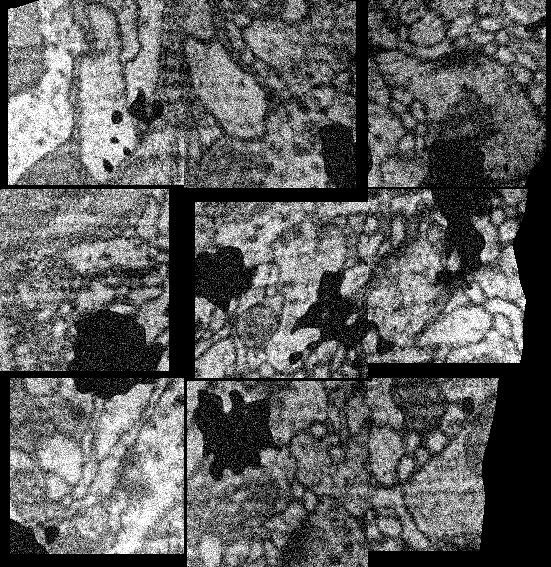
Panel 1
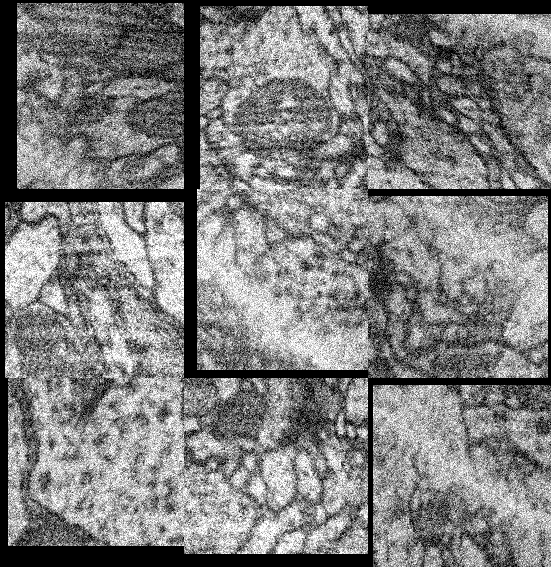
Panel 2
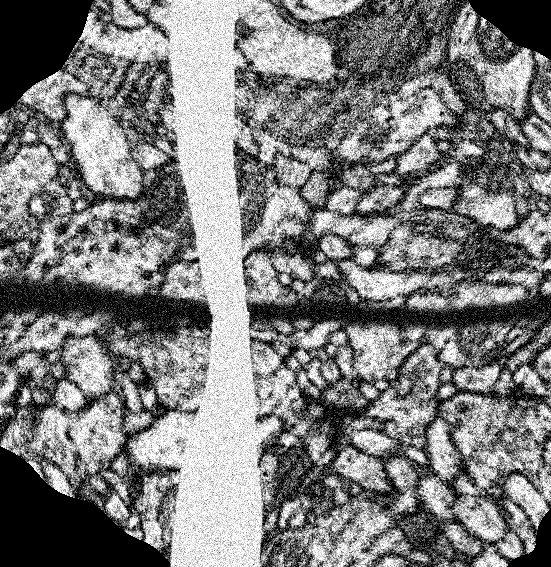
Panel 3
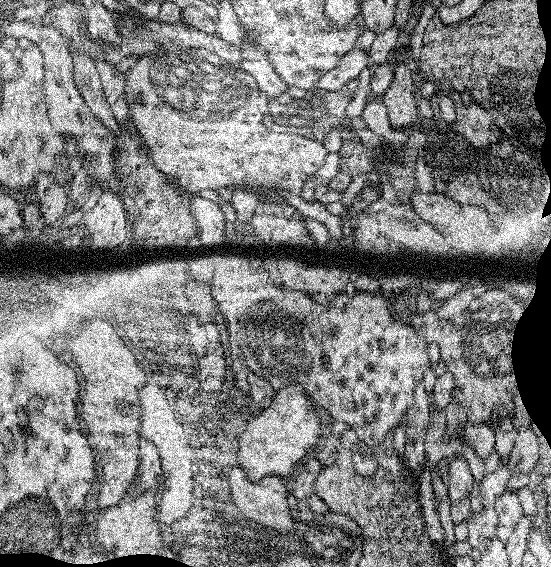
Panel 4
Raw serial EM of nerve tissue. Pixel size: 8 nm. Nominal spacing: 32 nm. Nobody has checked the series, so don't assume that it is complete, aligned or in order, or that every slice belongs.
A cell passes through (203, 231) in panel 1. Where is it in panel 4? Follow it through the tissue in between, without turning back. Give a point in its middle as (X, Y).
(201, 300)

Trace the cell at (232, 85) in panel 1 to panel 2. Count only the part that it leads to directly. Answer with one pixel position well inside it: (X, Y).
(30, 260)

